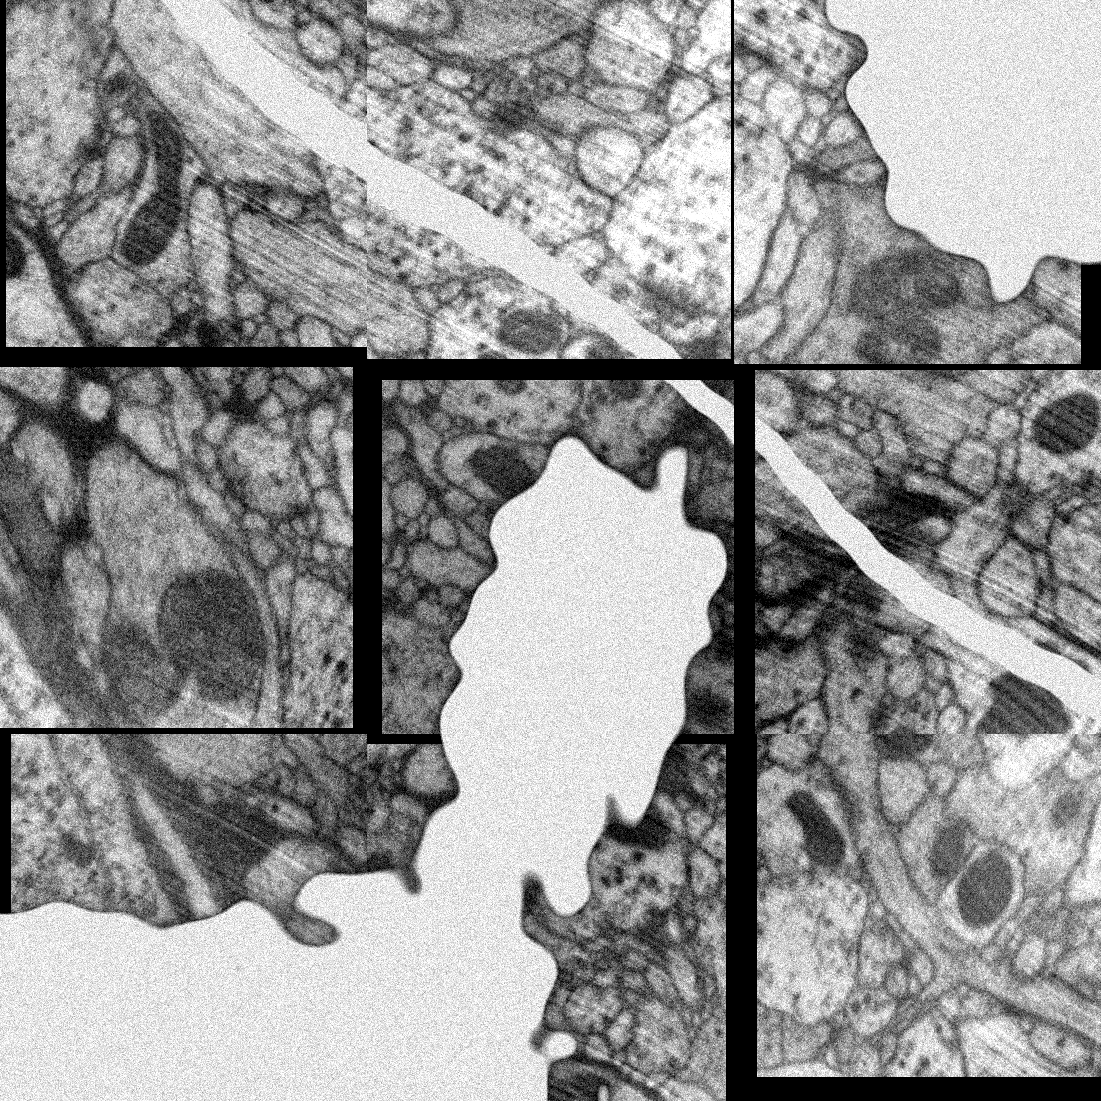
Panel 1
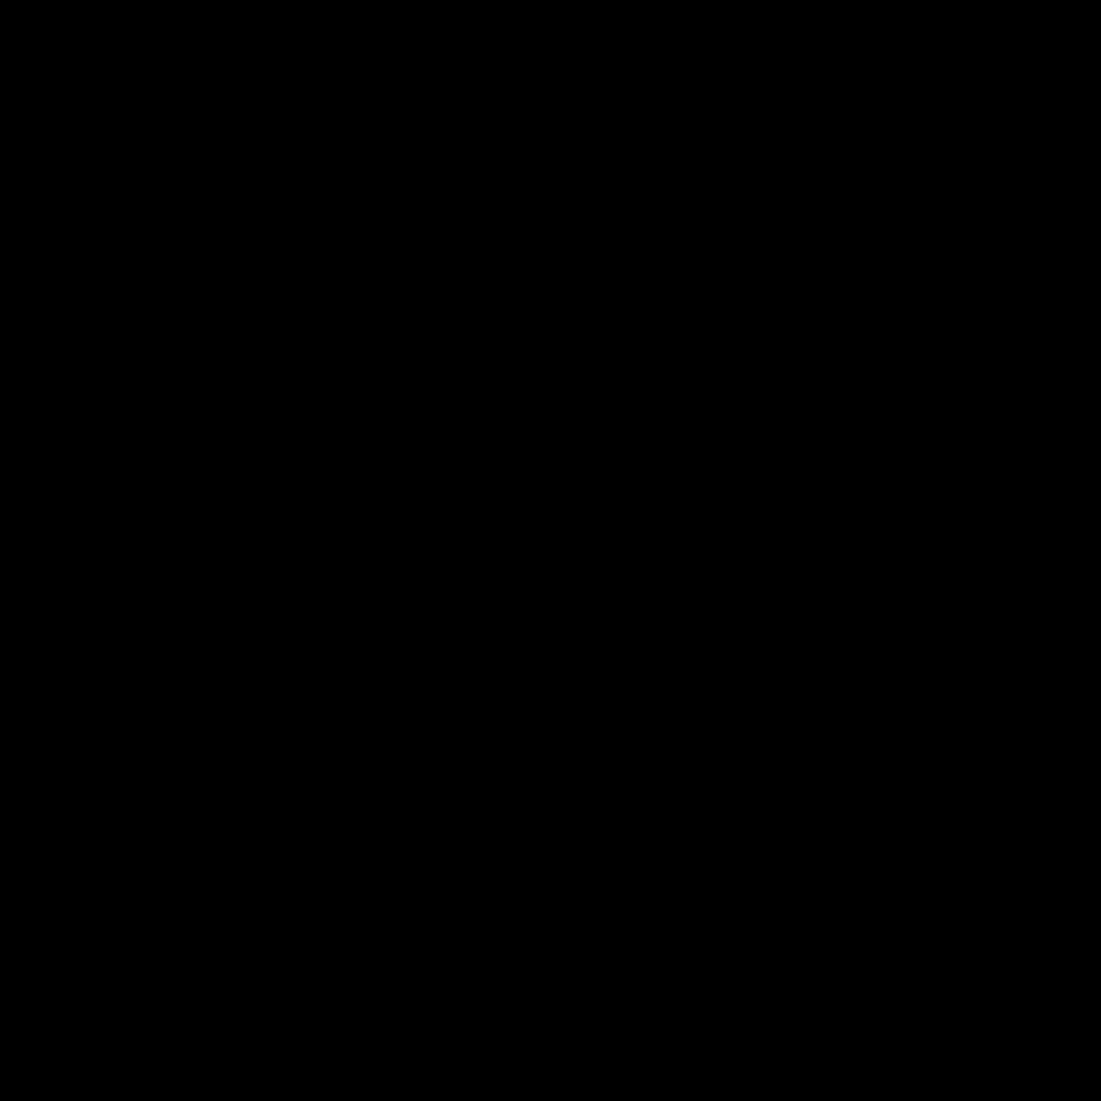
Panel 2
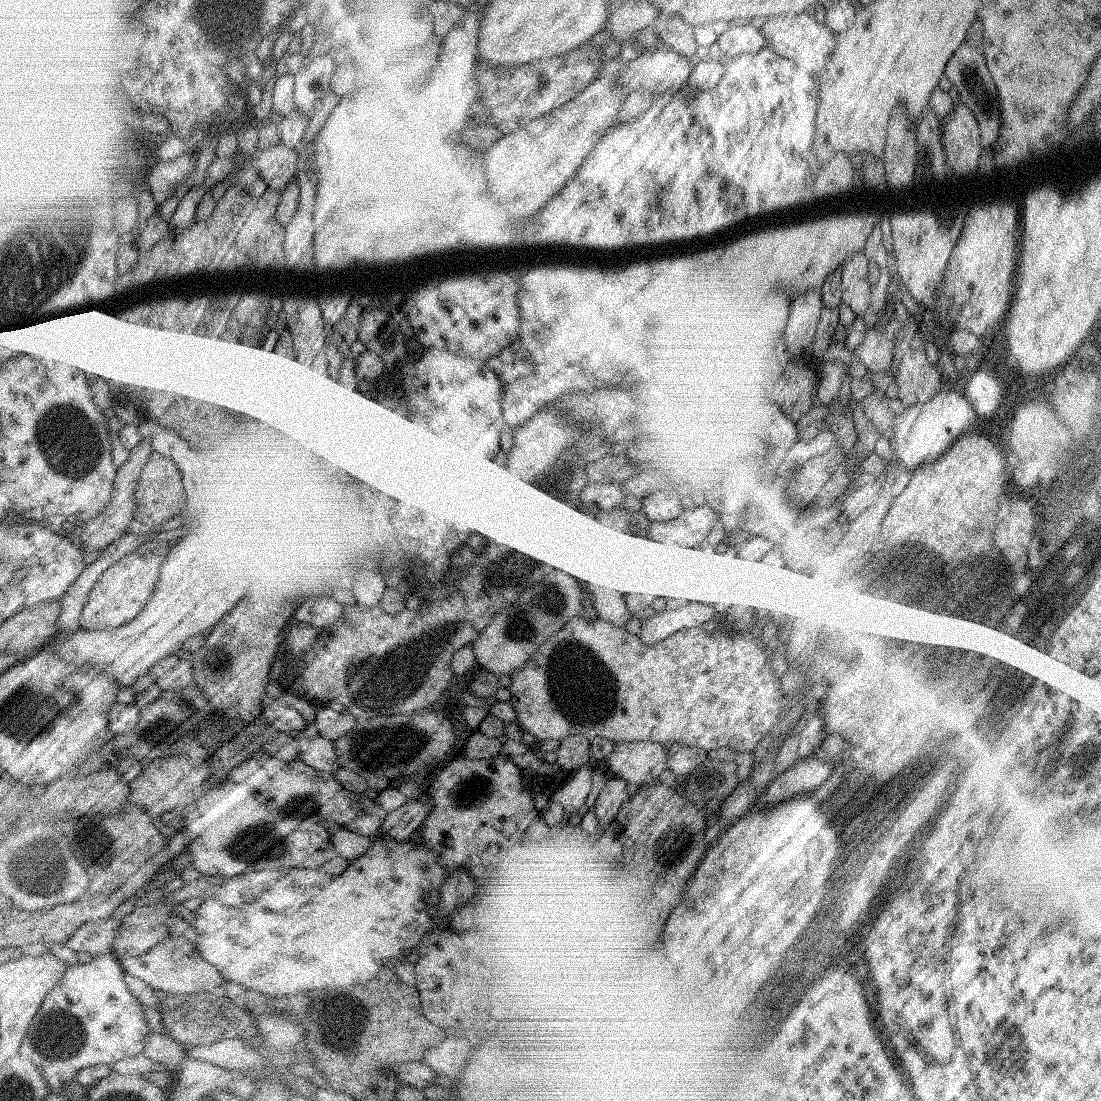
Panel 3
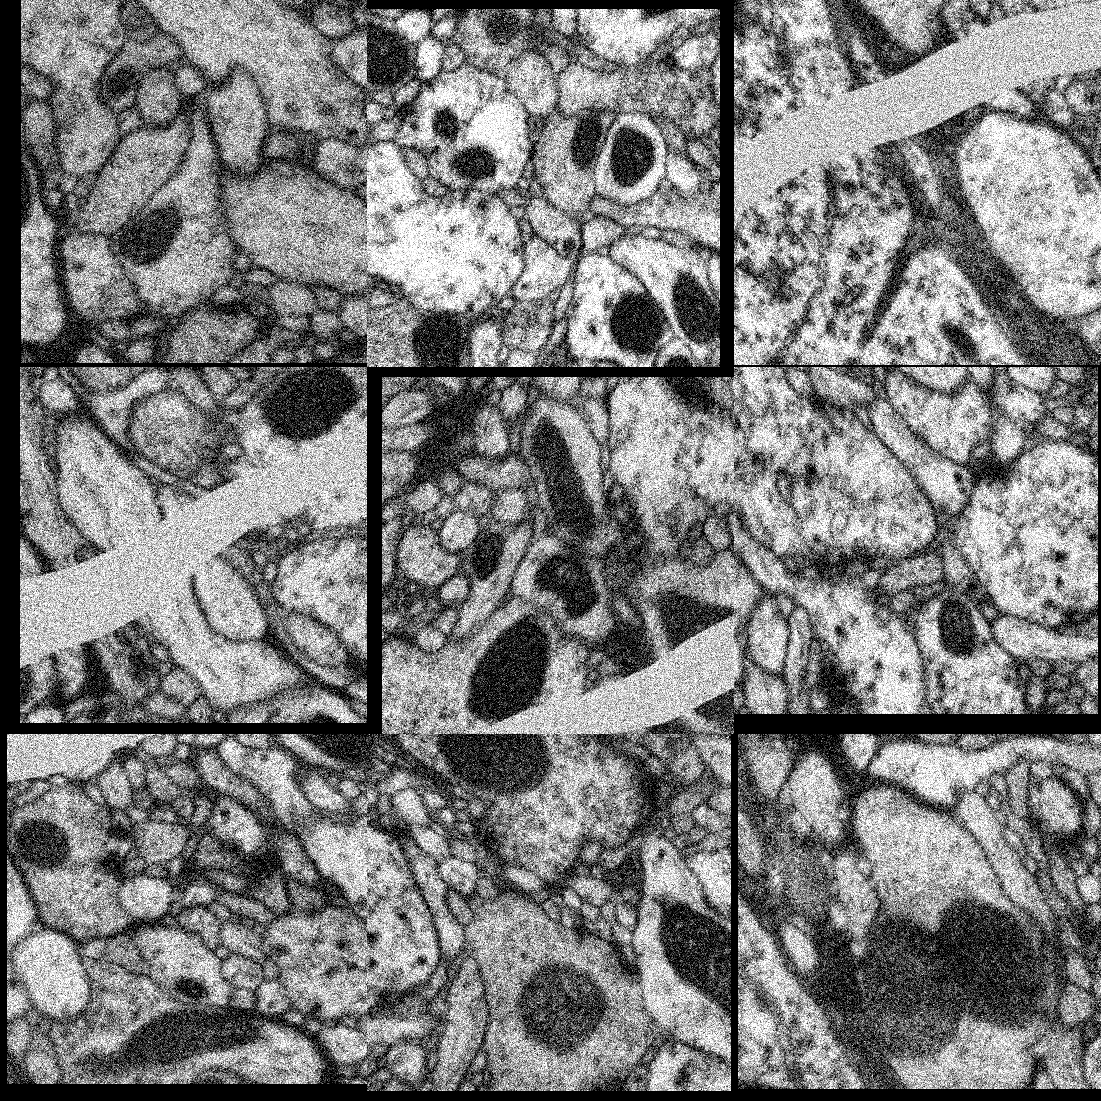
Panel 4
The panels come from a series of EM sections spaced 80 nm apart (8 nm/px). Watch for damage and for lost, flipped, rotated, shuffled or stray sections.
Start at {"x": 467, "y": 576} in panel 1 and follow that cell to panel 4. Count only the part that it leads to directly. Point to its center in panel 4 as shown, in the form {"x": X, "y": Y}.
{"x": 418, "y": 557}

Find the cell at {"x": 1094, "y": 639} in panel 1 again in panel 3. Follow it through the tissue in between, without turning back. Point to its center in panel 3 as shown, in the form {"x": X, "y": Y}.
{"x": 25, "y": 631}

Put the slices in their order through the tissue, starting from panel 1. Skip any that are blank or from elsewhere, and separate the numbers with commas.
1, 3, 4

